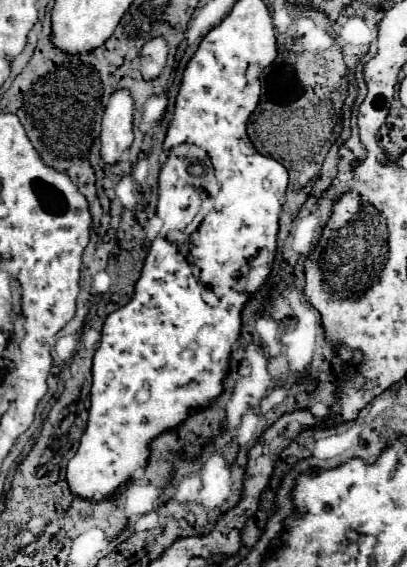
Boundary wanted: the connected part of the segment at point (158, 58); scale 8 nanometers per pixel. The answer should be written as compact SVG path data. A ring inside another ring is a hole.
M153 38L141 48L141 74L145 80L159 76L167 62L167 44L163 38Z

